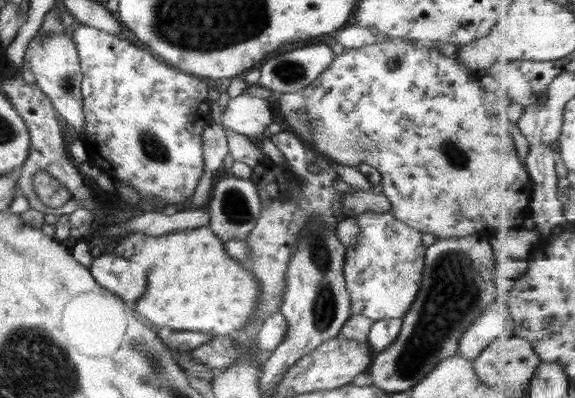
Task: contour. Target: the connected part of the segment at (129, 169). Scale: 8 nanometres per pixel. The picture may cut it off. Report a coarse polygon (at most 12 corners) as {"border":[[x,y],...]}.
{"border":[[81,24],[88,161],[193,197],[207,85]]}

